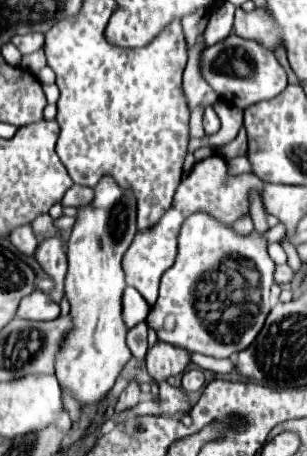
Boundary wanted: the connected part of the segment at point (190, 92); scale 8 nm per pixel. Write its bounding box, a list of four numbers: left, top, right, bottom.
[183,41,219,109]

